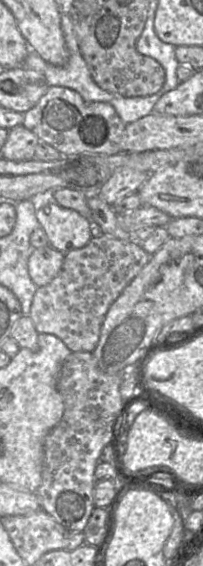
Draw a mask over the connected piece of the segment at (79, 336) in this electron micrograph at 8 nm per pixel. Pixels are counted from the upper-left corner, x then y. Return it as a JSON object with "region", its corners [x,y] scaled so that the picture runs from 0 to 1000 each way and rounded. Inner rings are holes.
{"region":[[[473,412],[424,435],[325,447],[291,484],[241,502],[182,509],[148,548],[177,583],[187,588],[281,594],[355,622],[458,622],[488,604],[498,578],[542,541],[734,459],[739,451],[665,422],[606,426]]]}

